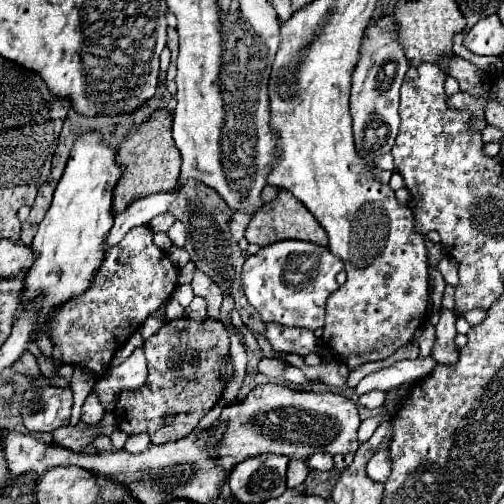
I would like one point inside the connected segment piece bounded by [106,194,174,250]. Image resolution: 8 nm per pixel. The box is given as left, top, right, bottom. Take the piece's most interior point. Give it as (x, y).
(140, 212)

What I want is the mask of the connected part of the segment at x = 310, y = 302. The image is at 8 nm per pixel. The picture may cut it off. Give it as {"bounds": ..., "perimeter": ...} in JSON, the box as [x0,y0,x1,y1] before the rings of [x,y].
{"bounds":[244,240,344,330],"perimeter":[[[282,240],[274,242],[270,246],[260,248],[254,256],[246,258],[244,262],[244,292],[248,302],[258,310],[264,324],[276,322],[280,326],[288,328],[308,328],[318,330],[324,328],[324,316],[326,316],[326,300],[332,292],[338,290],[336,274],[344,268],[342,260],[334,256],[328,248],[314,246],[312,242],[298,242],[298,240]]]}

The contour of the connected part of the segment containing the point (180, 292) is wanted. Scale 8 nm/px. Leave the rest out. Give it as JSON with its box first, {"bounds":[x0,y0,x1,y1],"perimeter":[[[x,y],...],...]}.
{"bounds":[174,284,194,306],"perimeter":[[[186,284],[186,286],[178,286],[178,288],[174,290],[174,298],[176,298],[182,306],[188,306],[188,304],[192,302],[192,298],[194,298],[194,292],[192,292],[190,284]]]}

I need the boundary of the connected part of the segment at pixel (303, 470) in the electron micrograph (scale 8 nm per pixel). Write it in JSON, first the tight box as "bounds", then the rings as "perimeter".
{"bounds":[288,460,308,488],"perimeter":[[[290,460],[288,464],[288,488],[300,486],[308,476],[308,466],[304,460]]]}

